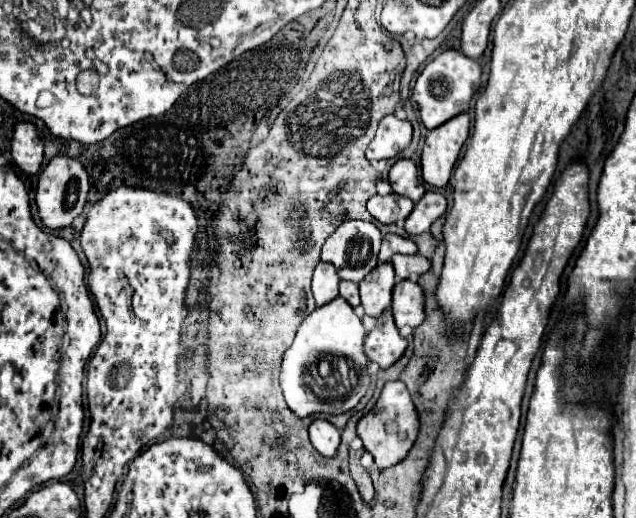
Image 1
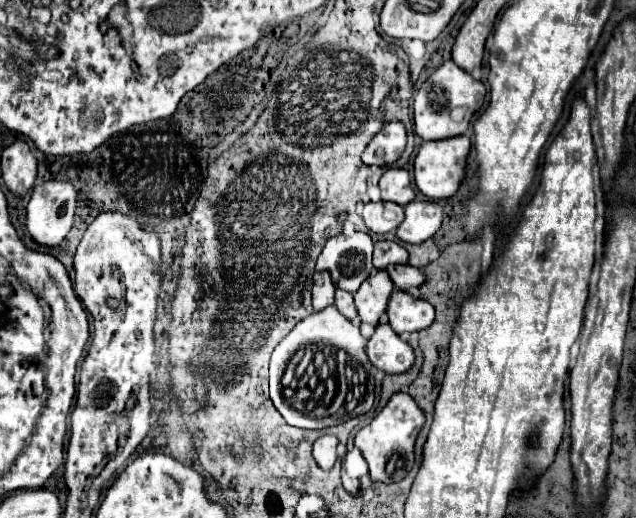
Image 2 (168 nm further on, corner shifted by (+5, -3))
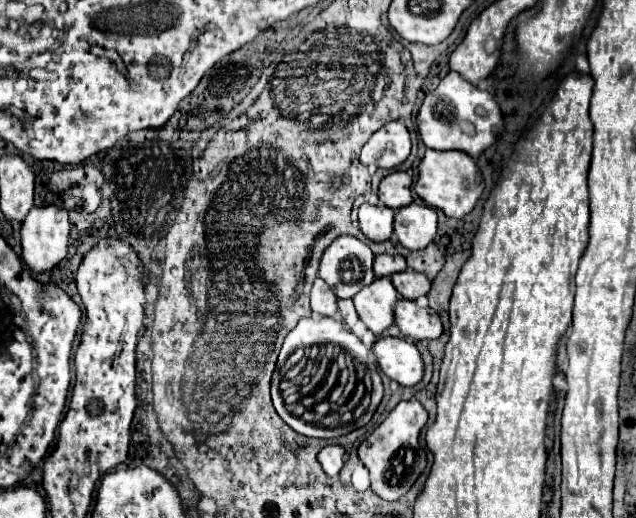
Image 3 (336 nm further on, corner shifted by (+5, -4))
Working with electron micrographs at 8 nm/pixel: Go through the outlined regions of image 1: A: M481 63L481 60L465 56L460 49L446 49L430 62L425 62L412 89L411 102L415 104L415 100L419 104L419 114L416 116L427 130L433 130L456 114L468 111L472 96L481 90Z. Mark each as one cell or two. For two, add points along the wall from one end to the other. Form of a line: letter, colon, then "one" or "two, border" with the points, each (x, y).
A: one

